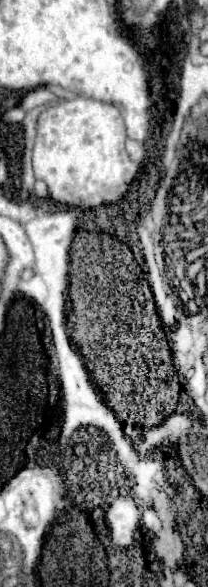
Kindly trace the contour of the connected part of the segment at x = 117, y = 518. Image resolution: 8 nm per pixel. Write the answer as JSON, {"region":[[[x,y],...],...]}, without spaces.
{"region":[[[117,497],[105,509],[107,525],[111,529],[111,541],[117,547],[127,547],[133,543],[133,535],[141,521],[141,511],[135,505],[133,497]]]}

